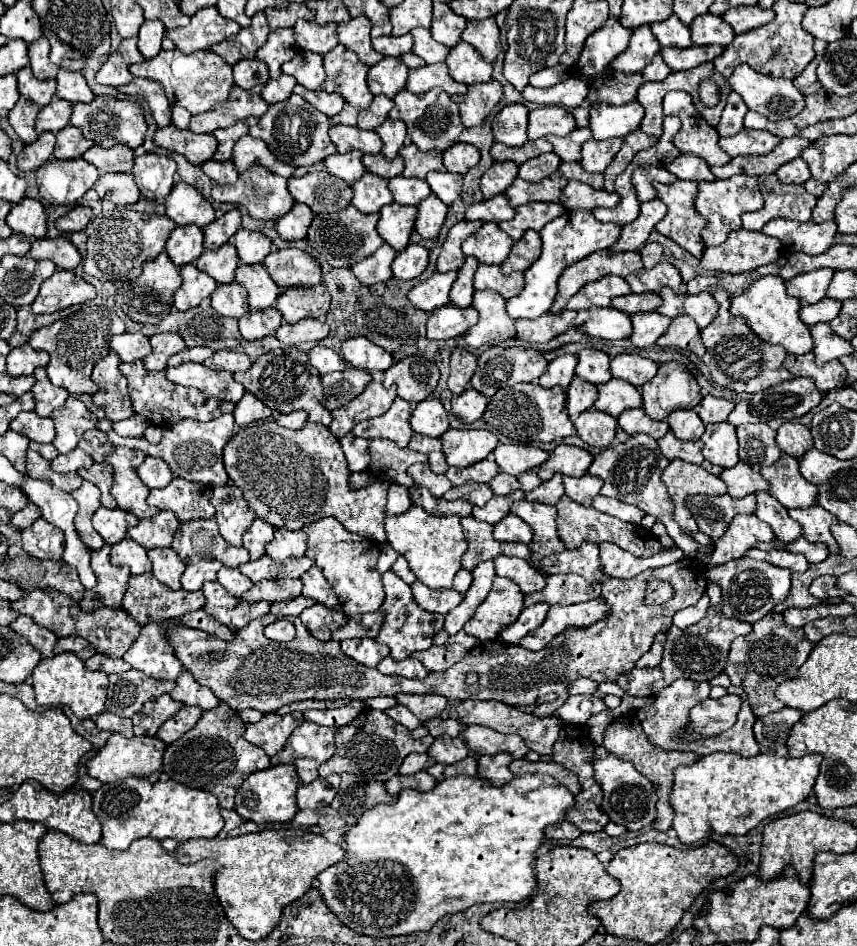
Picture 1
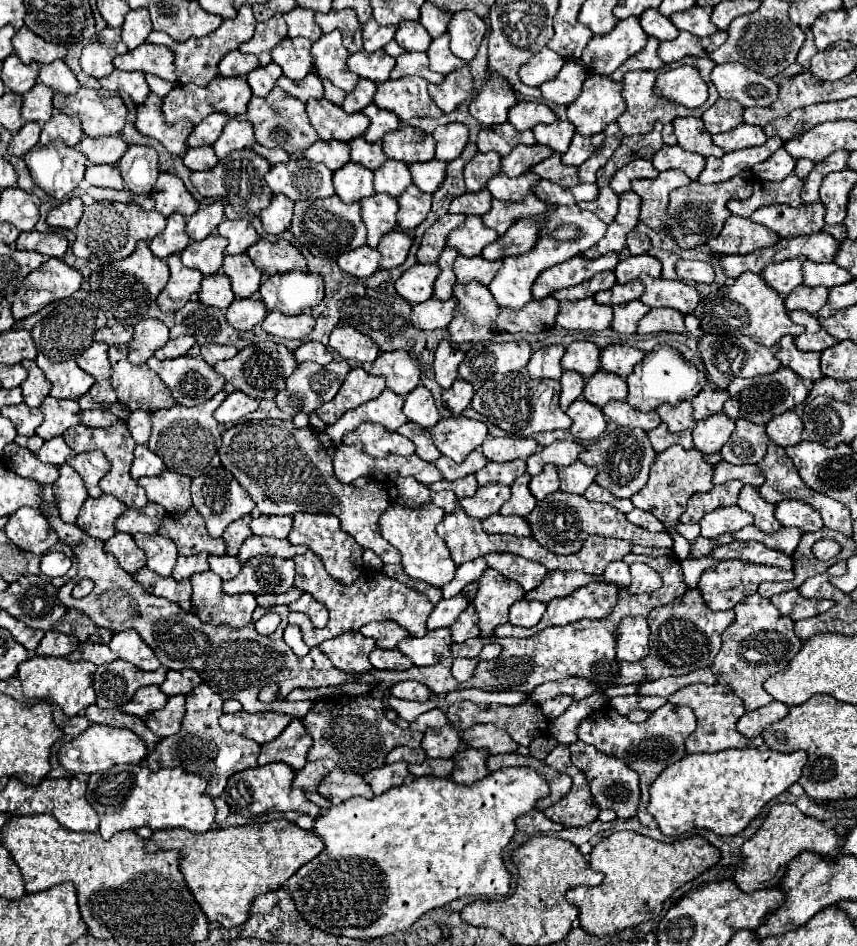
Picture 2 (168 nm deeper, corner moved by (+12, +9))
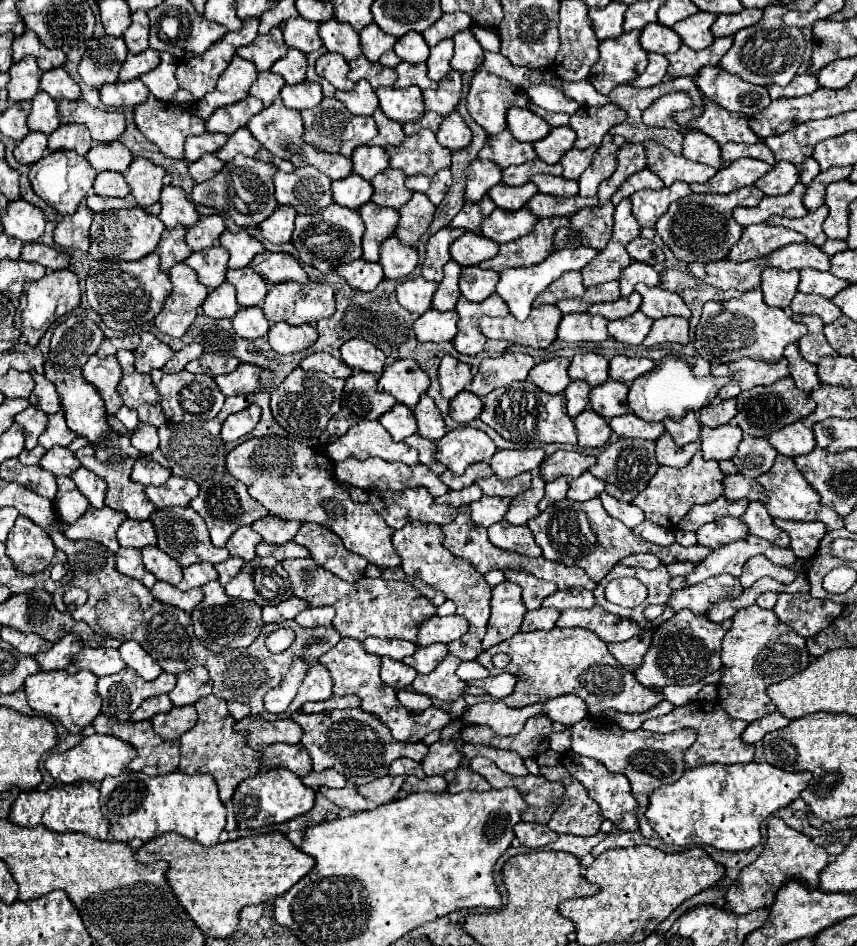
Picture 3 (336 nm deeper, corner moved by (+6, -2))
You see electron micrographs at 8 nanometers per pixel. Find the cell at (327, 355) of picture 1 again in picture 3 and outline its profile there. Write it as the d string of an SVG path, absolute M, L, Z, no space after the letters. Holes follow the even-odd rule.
M311 354L303 358L299 366L305 370L313 370L313 372L325 372L333 378L349 378L353 374L353 370L343 360L331 354Z

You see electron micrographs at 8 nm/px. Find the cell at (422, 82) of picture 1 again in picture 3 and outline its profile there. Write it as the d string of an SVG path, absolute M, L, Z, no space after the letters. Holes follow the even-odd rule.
M401 62L397 68L397 80L395 80L395 88L409 88L409 86L419 86L421 90L437 90L437 82L429 80L427 76L427 64L419 62L419 64L409 64L409 62Z

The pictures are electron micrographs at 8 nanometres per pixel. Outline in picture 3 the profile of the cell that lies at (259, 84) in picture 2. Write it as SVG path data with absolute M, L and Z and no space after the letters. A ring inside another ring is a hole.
M265 70L265 72L257 74L257 80L251 84L249 94L259 98L265 106L269 106L279 96L283 86L285 86L285 80L279 74L273 74L271 70Z

